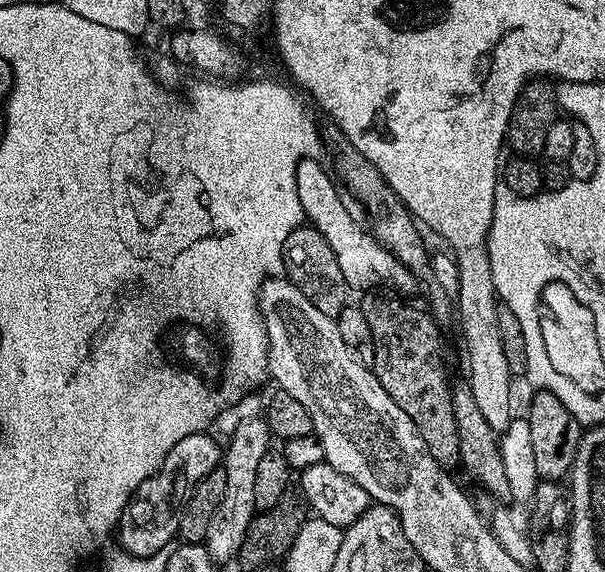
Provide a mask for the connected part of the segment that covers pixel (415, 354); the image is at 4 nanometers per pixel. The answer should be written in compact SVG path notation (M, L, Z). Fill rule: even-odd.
M367 293L362 296L361 306L365 317L369 321L369 329L375 346L373 370L375 376L381 381L385 393L405 409L409 421L417 429L417 433L425 441L429 453L444 469L451 469L455 462L461 459L459 453L459 430L457 417L453 417L453 383L447 380L447 363L443 360L443 335L426 310L418 311L407 303L402 303L402 298L392 297L387 293Z

